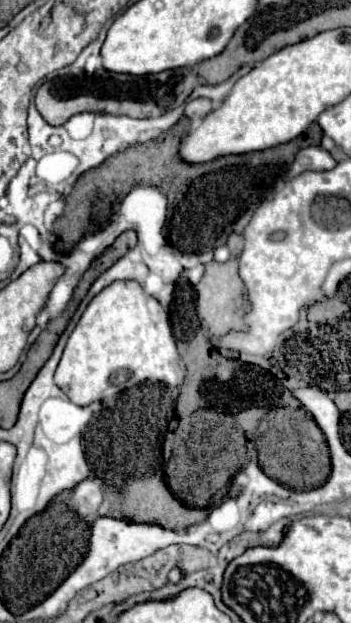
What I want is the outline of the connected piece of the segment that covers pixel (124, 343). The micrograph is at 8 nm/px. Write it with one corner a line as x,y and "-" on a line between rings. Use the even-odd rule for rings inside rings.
117,280
103,288
85,308
75,330
71,332
63,358
55,372
55,384
79,406
87,406
105,396
113,396
143,380
155,380
179,386
185,378
185,368
177,350
170,322
170,306
161,305
133,280

